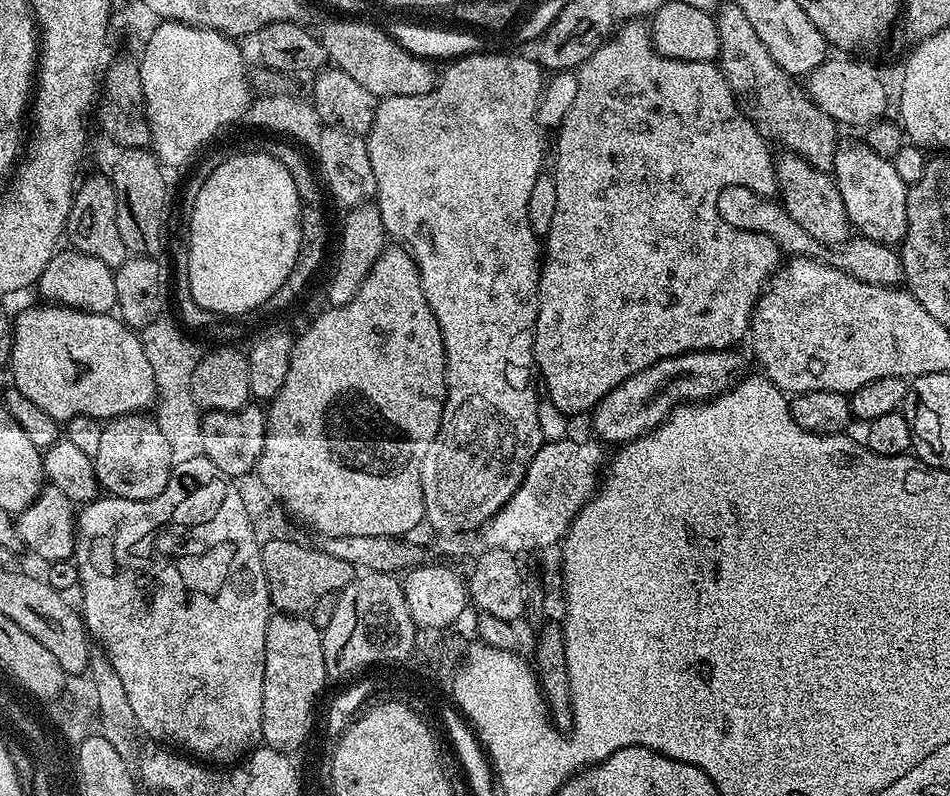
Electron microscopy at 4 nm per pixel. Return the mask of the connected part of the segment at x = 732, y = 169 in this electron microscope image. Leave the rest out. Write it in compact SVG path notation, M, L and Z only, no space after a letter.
M629 19L609 35L602 47L590 54L575 76L576 93L568 104L568 113L556 136L556 205L548 224L548 248L546 244L542 252L538 318L532 347L539 379L540 376L544 379L544 388L553 406L568 416L591 413L597 402L614 390L614 386L626 382L626 378L638 374L638 370L646 370L646 366L654 362L681 356L684 352L731 349L732 340L740 340L743 336L745 339L749 335L752 312L764 295L768 281L782 264L781 248L772 236L738 230L738 226L730 226L730 222L718 214L718 194L730 186L746 186L753 188L759 196L772 198L777 195L778 185L776 160L768 149L769 141L752 125L750 118L746 118L726 78L713 61L686 62L663 56L652 44L649 25L639 19Z

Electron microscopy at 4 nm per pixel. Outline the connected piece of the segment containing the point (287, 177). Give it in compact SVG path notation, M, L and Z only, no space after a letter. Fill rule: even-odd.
M245 150L237 156L232 156L229 160L224 160L208 177L204 180L204 185L196 192L196 197L192 200L192 217L188 220L188 292L192 295L192 300L200 308L205 308L208 312L217 312L220 318L240 318L243 312L252 312L263 309L264 303L286 282L290 270L294 270L295 259L298 257L300 238L300 211L302 207L301 189L297 188L290 170L278 158L271 157L263 150Z

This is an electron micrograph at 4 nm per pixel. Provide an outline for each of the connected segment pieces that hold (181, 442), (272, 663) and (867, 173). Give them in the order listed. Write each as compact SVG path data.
M165 314L150 322L140 330L139 337L155 376L157 391L155 419L170 444L173 457L176 460L185 460L203 453L202 414L192 394L192 378L202 350L182 332L170 316Z
M276 614L273 615L272 620L268 623L268 629L266 630L266 670L264 671L264 689L262 690L262 740L267 747L285 753L288 748L295 748L296 744L299 744L300 740L303 740L308 704L311 704L312 696L316 695L316 689L320 687L325 674L323 672L322 655L320 655L322 647L319 645L323 640L324 637L321 629L315 628L311 619L304 614Z
M866 144L843 145L837 149L832 176L846 203L848 219L861 235L889 246L903 241L908 232L906 198L909 187L895 173L889 157L875 154Z

